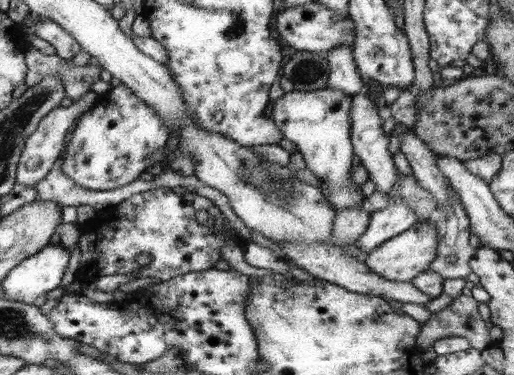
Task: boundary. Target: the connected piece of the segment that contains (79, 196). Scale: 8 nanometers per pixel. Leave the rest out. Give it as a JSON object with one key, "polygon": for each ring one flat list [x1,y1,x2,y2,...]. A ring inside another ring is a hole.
{"polygon":[[65,147,53,168,34,187,37,192,37,200,52,202,61,208,67,206,77,208,81,205,89,205,95,208,96,211,101,211,118,205,125,199,137,195,137,193,151,190,149,181,142,178,137,178,124,187,109,191,94,191,93,189,80,187,63,172,63,168,61,168,63,155,65,155]]}

